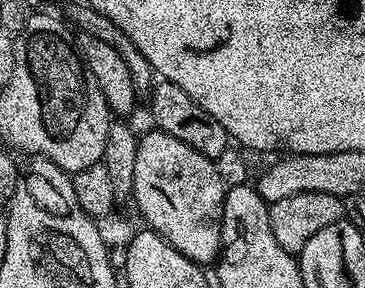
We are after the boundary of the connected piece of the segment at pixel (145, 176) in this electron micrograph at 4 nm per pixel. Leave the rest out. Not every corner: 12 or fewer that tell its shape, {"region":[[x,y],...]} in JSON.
{"region":[[155,127],[131,200],[195,265],[220,255],[213,158]]}

